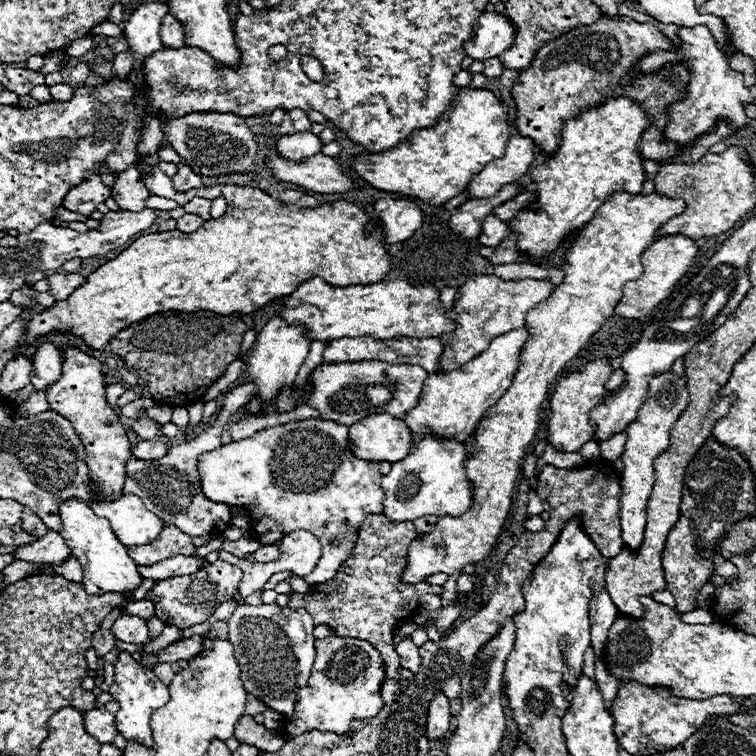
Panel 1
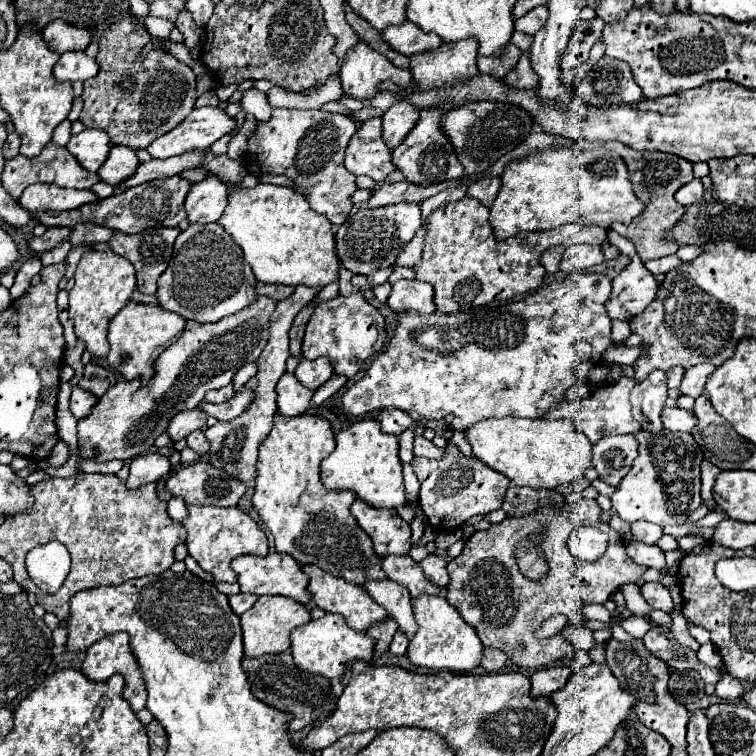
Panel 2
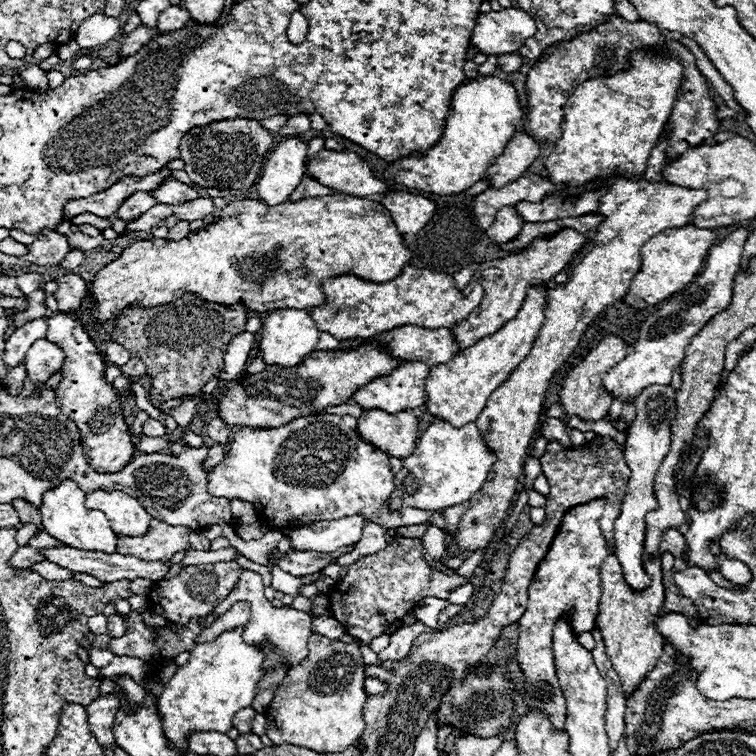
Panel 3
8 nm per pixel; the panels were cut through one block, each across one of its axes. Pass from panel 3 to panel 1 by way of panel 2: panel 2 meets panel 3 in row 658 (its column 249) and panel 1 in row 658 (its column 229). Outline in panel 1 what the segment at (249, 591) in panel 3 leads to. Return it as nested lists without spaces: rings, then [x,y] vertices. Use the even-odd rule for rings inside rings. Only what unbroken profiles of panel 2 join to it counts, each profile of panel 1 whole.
[[[276,604],[238,606],[228,618],[228,640],[234,646],[234,658],[240,664],[240,682],[248,694],[254,694],[264,706],[278,714],[292,716],[296,690],[308,686],[314,648],[314,620],[304,608],[280,608]]]

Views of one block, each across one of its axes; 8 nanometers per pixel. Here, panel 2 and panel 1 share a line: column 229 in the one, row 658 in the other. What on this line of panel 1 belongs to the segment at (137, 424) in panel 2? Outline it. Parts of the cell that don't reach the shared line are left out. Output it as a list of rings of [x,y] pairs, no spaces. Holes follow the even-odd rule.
[[[336,636],[316,640],[316,664],[312,672],[312,684],[296,694],[296,716],[284,716],[282,738],[290,740],[312,728],[334,734],[352,732],[350,722],[354,718],[372,718],[382,710],[384,700],[380,688],[384,678],[384,658],[366,640]]]

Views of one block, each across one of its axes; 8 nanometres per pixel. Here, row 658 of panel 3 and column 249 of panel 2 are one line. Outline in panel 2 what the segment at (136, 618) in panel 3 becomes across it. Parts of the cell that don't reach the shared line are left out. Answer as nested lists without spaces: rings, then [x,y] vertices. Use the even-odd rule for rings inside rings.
[[[276,108],[268,122],[258,122],[256,134],[248,142],[248,172],[256,178],[284,174],[308,192],[310,208],[340,226],[350,214],[350,196],[356,190],[356,176],[344,166],[344,150],[356,132],[356,124],[342,114],[322,110]]]

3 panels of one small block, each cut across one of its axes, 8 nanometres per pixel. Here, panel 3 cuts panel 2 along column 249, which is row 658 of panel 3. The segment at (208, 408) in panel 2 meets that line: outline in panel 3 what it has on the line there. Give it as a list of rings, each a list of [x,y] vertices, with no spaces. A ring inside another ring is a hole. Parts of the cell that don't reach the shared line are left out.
[[[416,622],[412,626],[402,626],[398,628],[392,638],[390,638],[390,646],[382,652],[378,652],[378,656],[382,660],[392,660],[392,662],[398,662],[398,660],[404,660],[410,656],[410,648],[412,648],[412,640],[416,640],[422,632],[426,632],[424,624]]]

